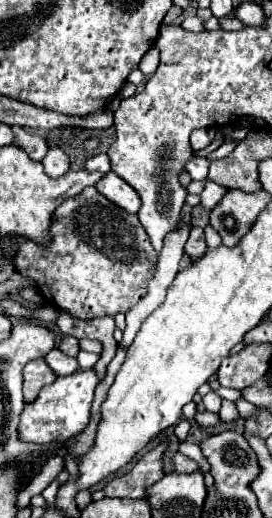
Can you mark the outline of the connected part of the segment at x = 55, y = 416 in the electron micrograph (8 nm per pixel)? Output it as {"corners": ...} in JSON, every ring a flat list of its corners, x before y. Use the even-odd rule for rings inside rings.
{"corners":[[87,368,87,370,77,370,71,376,59,376,53,384,43,386,37,400,33,404,27,404,21,414,21,422,19,422,21,438,35,444,65,446,71,436,77,436,87,428,91,420,91,402,97,384,99,384,99,376,95,374,93,368]]}

